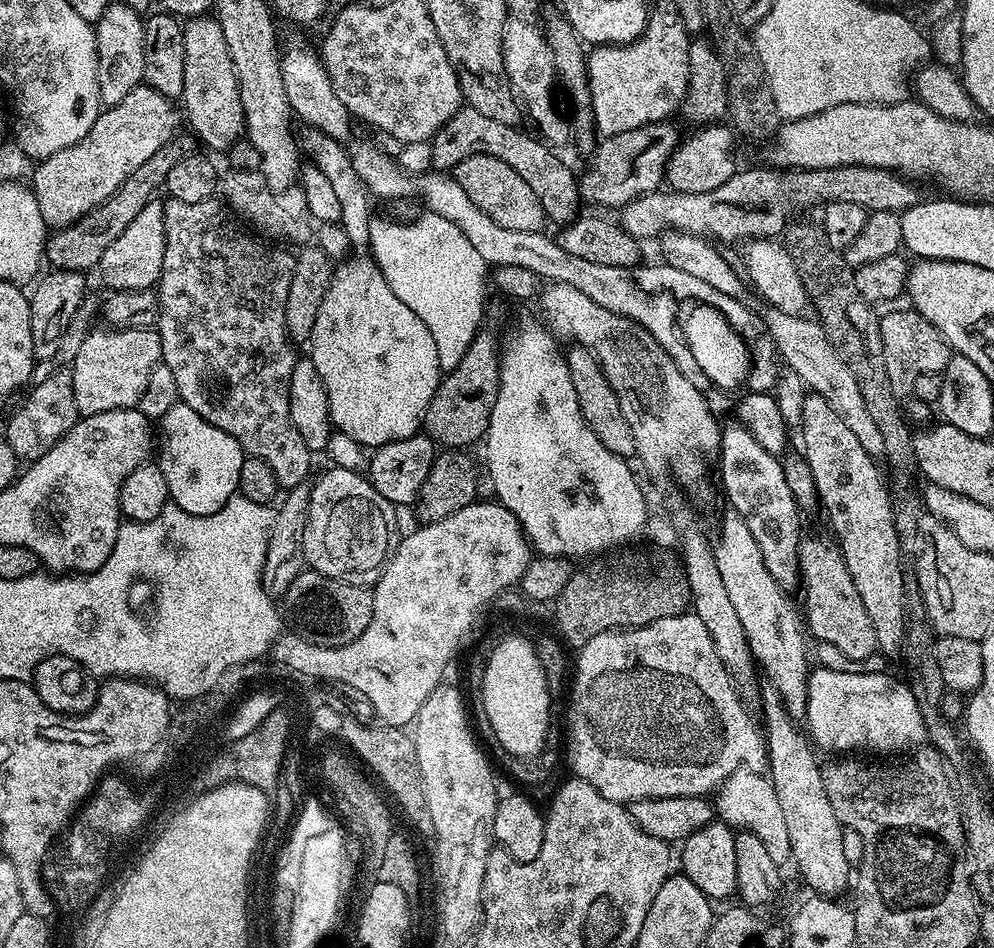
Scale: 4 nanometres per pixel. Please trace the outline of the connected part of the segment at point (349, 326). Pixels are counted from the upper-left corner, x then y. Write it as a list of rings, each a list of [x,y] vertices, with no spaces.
[[[352,254],[335,265],[326,298],[322,298],[318,318],[314,318],[310,355],[326,385],[332,426],[339,435],[341,432],[367,450],[375,450],[421,431],[426,406],[430,406],[430,398],[434,398],[442,379],[438,346],[434,346],[434,337],[426,330],[426,322],[390,290],[390,282],[386,282],[371,255]]]

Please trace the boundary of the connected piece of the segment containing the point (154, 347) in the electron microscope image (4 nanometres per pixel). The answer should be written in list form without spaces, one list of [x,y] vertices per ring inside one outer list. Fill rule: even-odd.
[[[152,328],[107,331],[89,332],[82,350],[70,365],[74,378],[74,402],[81,416],[137,407],[142,390],[146,390],[146,382],[150,382],[154,366],[162,360],[160,334]]]

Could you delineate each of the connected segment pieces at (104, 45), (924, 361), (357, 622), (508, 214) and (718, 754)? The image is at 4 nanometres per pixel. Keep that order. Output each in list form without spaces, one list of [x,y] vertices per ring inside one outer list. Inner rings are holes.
[[[123,2],[109,3],[102,18],[95,21],[96,45],[98,46],[98,90],[100,103],[111,106],[122,102],[130,90],[134,90],[144,78],[146,46],[144,45],[144,20]]]
[[[914,310],[908,312],[888,312],[880,316],[882,330],[882,354],[886,358],[886,374],[890,374],[890,386],[897,394],[911,393],[914,382],[918,382],[921,374],[940,374],[954,355],[954,349],[948,345],[946,338],[926,318],[922,318]]]
[[[311,570],[297,574],[282,595],[282,612],[287,623],[292,623],[291,631],[311,644],[331,648],[354,642],[366,630],[371,606],[372,592],[367,587],[331,580]]]
[[[472,155],[463,159],[452,170],[452,175],[469,195],[470,200],[500,226],[530,233],[545,229],[548,219],[542,210],[542,202],[535,197],[534,190],[519,177],[518,172],[502,159],[494,158],[493,155]]]
[[[691,610],[681,611],[679,614],[665,614],[662,618],[658,618],[654,622],[650,622],[646,626],[638,626],[637,628],[618,628],[610,632],[599,632],[594,638],[590,638],[586,643],[579,645],[577,656],[574,656],[574,671],[570,676],[570,687],[566,692],[566,701],[568,700],[568,764],[572,767],[570,770],[572,776],[582,778],[586,782],[590,782],[590,786],[594,786],[594,790],[598,790],[598,794],[602,794],[602,798],[610,798],[619,804],[630,806],[636,800],[645,800],[646,798],[674,798],[675,796],[702,796],[707,797],[709,794],[715,793],[716,789],[724,783],[724,779],[730,774],[734,774],[739,768],[749,768],[752,770],[760,770],[766,764],[766,741],[762,735],[762,728],[759,723],[752,721],[752,716],[747,712],[745,701],[742,699],[737,687],[732,683],[728,672],[722,666],[722,662],[718,658],[718,650],[714,648],[714,638],[710,638],[710,630],[706,630],[706,625],[702,623],[702,618],[698,618],[695,612]]]

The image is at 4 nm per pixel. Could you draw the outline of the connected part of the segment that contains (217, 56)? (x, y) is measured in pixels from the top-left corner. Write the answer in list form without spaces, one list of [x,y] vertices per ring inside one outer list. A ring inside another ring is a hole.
[[[215,15],[193,16],[184,24],[184,41],[186,42],[186,75],[182,81],[182,112],[186,117],[186,124],[193,128],[191,131],[195,137],[204,142],[205,149],[213,148],[213,150],[208,149],[213,153],[227,153],[228,149],[245,135],[245,131],[240,87],[234,62],[230,58],[230,49],[226,46],[226,37],[222,34],[222,26],[217,22]]]

